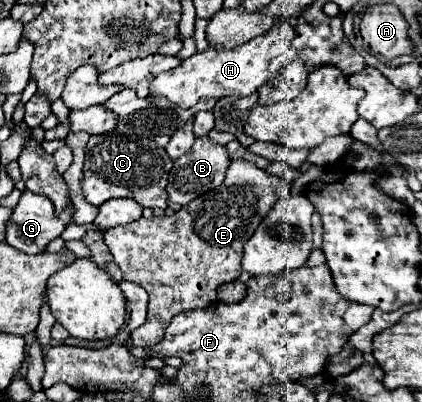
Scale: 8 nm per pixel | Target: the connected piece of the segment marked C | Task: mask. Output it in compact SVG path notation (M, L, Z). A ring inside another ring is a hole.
M107 132L101 136L91 136L85 148L85 166L83 166L83 196L89 204L101 206L111 198L133 198L147 208L167 208L167 170L173 160L159 150L151 138L129 138L119 136L117 132Z

